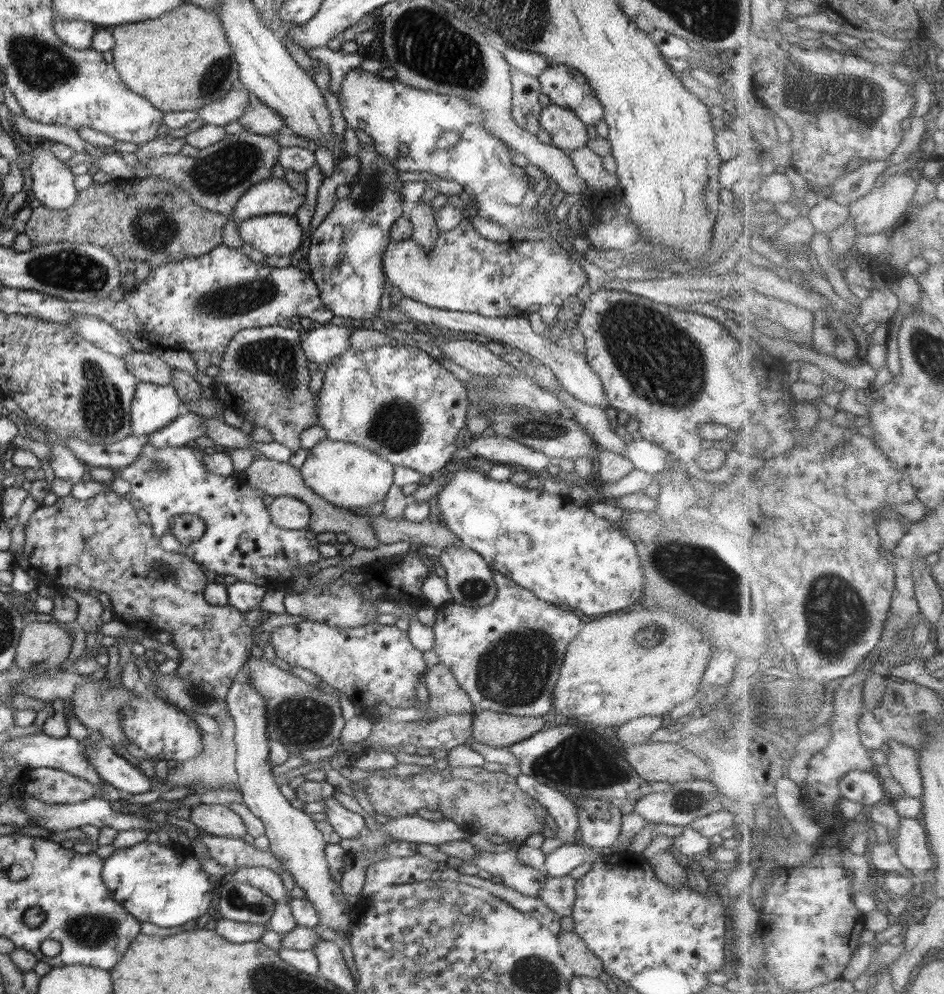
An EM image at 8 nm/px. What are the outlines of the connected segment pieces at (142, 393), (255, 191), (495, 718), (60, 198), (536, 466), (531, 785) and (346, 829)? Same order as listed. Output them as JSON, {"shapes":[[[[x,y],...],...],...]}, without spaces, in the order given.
{"shapes":[[[[138,381],[130,407],[132,432],[139,437],[148,436],[162,427],[168,426],[178,415],[183,413],[183,410],[180,395],[171,385],[158,386]]],[[[268,178],[262,180],[258,184],[254,184],[252,188],[248,189],[236,203],[233,217],[238,224],[242,219],[252,218],[254,215],[265,214],[282,214],[284,216],[294,217],[298,208],[304,206],[305,195],[298,194],[298,192],[286,182],[285,178]]],[[[484,710],[474,714],[471,738],[494,748],[505,748],[532,738],[542,728],[544,728],[542,718],[513,716]]],[[[37,143],[29,154],[32,155],[32,194],[38,202],[55,211],[63,211],[73,205],[79,191],[71,168],[47,149],[47,143]]],[[[504,436],[468,439],[468,452],[493,464],[516,465],[526,471],[546,474],[551,458],[530,447]]],[[[520,774],[516,778],[520,790],[542,805],[556,821],[558,838],[565,844],[577,844],[579,820],[577,806],[563,792],[538,782],[536,778]]],[[[324,798],[321,801],[326,805],[326,820],[332,825],[333,832],[337,832],[342,839],[358,838],[366,830],[364,817],[346,809],[336,798]]]]}

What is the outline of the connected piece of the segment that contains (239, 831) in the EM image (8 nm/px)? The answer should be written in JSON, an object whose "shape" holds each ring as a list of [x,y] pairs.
{"shape":[[[227,804],[194,805],[189,820],[210,835],[242,839],[247,833],[241,816]]]}

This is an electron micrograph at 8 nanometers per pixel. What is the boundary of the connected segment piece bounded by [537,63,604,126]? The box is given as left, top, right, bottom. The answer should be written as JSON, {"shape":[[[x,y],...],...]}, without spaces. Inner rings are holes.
{"shape":[[[564,63],[549,64],[537,79],[541,84],[541,94],[546,95],[551,104],[571,109],[587,126],[595,126],[604,120],[600,100],[579,70]]]}

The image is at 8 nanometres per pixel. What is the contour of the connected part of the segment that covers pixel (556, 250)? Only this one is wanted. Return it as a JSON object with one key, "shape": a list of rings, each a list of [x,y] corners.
{"shape":[[[463,218],[462,222],[450,231],[439,232],[434,249],[426,253],[418,243],[409,239],[388,244],[382,255],[382,266],[386,278],[393,284],[394,289],[402,292],[403,296],[416,302],[427,304],[440,310],[455,310],[481,314],[490,317],[513,317],[528,315],[526,309],[532,304],[536,306],[562,306],[587,281],[586,273],[579,262],[559,246],[554,238],[530,241],[514,241],[497,244],[490,239],[482,238],[475,230],[471,221]]]}

